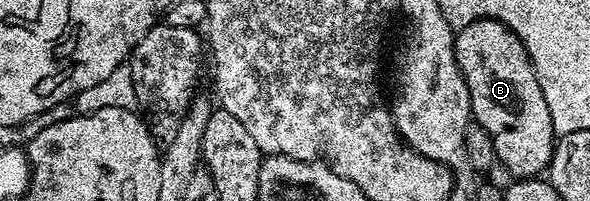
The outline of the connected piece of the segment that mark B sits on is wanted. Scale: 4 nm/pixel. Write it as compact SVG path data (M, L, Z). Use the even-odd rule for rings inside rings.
M480 18L456 31L453 51L463 80L467 84L472 121L487 128L497 153L497 162L505 165L513 173L514 179L540 175L553 159L555 135L551 124L551 112L547 112L547 100L543 100L543 88L539 88L537 73L519 36L515 36L511 28L507 28L495 18Z

